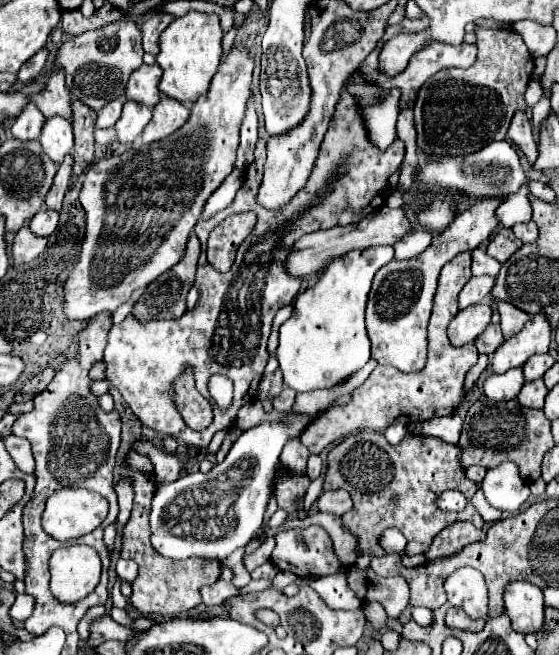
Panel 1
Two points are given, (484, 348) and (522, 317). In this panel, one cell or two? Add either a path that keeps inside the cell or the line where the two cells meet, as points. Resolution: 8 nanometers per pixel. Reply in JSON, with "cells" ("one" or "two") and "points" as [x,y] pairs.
{"cells":"two","points":[[496,303],[500,314],[501,330],[503,336],[506,339]]}

